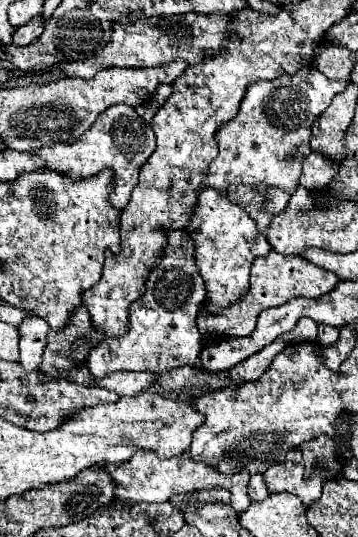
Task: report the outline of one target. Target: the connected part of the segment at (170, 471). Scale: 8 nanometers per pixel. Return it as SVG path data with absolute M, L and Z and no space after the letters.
M138 451L138 455L134 455L134 459L130 459L130 463L122 463L122 467L114 467L114 463L110 463L110 467L106 467L106 469L110 471L112 479L116 481L116 493L114 493L116 499L130 503L130 505L132 503L164 503L174 493L192 493L192 491L202 491L202 489L210 489L210 487L220 487L220 489L230 491L230 495L232 495L230 503L234 505L234 509L238 513L246 511L246 507L250 505L250 499L246 493L248 481L250 481L248 471L238 471L234 475L222 475L214 467L208 467L208 463L196 463L188 455L158 459L158 455Z

